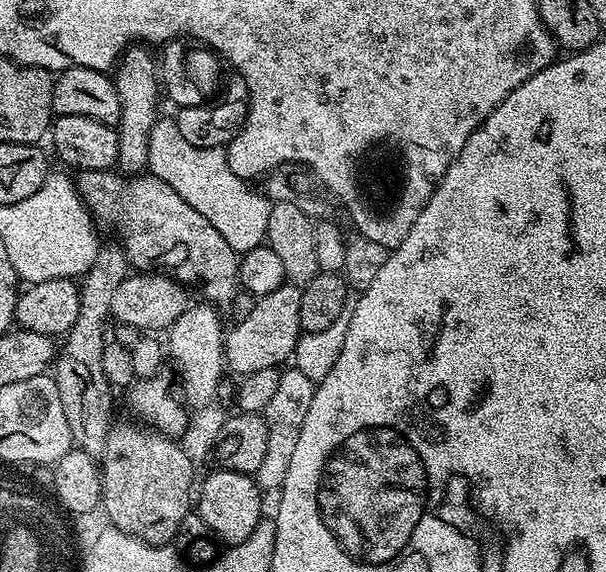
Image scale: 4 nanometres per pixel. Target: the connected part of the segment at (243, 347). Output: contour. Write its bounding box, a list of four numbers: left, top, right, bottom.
[223,285,302,377]

